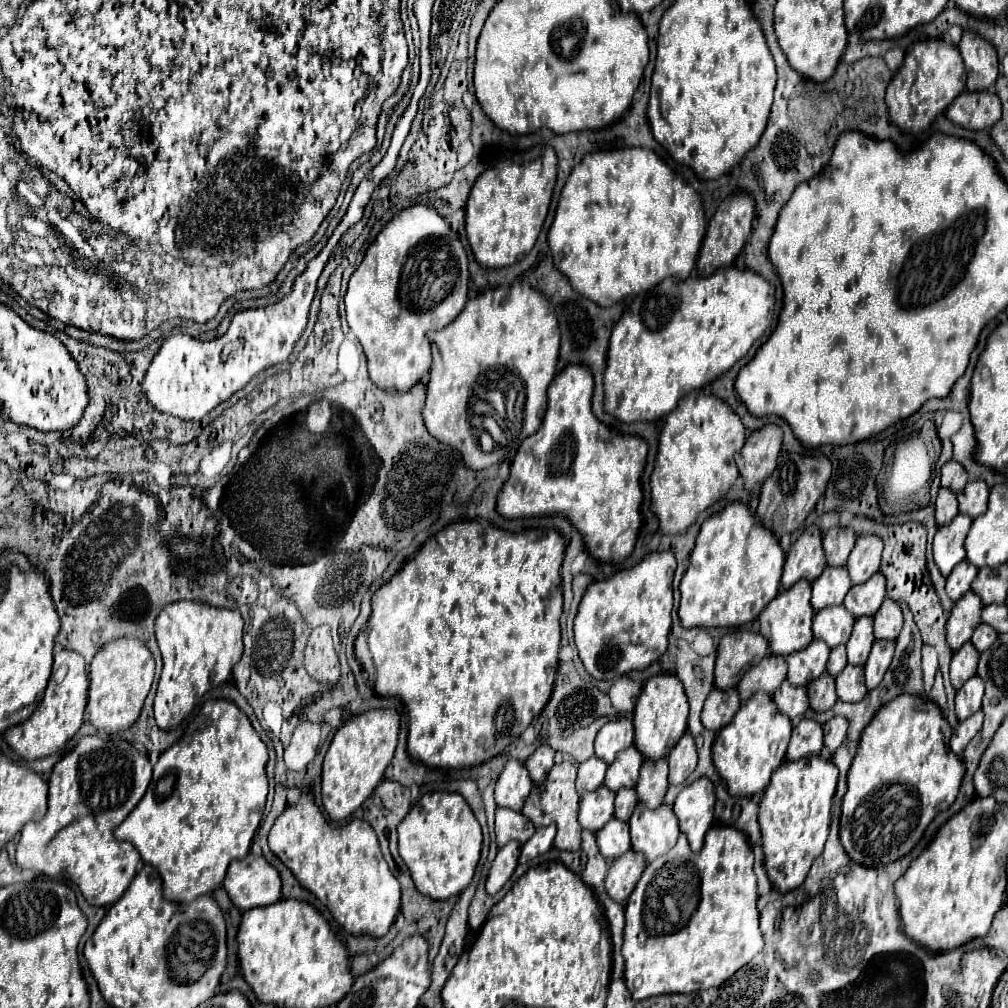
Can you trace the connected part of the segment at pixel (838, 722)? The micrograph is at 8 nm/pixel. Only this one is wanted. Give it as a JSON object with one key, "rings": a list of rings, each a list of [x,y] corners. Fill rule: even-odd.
{"rings":[[[835,716],[823,724],[823,730],[825,730],[825,748],[833,754],[843,744],[843,738],[847,734],[847,720],[843,716]]]}

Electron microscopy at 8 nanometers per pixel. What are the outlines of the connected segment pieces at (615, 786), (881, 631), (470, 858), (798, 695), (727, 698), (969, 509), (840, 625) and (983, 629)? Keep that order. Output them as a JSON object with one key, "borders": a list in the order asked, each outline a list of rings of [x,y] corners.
{"borders":[[[[635,746],[619,752],[615,762],[607,768],[603,784],[611,792],[617,792],[619,788],[635,788],[641,764],[643,764],[643,756]]],[[[885,598],[881,608],[877,610],[875,618],[875,638],[877,640],[895,640],[903,626],[903,614],[897,602]]],[[[455,792],[425,794],[399,824],[399,854],[411,872],[415,888],[423,896],[429,896],[435,900],[449,900],[451,896],[461,894],[469,886],[469,882],[475,874],[475,866],[481,856],[481,844],[483,844],[481,826],[479,826],[475,814],[471,812],[469,804],[463,800],[463,796],[459,796]]],[[[787,680],[775,690],[773,700],[779,708],[779,712],[787,714],[791,720],[799,720],[809,710],[809,698],[805,686],[791,686]]],[[[713,688],[711,696],[707,696],[707,704],[703,706],[701,720],[707,730],[721,730],[731,722],[735,712],[739,710],[741,700],[735,688],[729,690],[719,690]]],[[[971,480],[957,494],[959,512],[967,514],[971,518],[977,518],[987,510],[987,498],[989,498],[989,486],[983,480]]],[[[827,606],[813,618],[813,636],[827,642],[829,648],[837,648],[839,644],[847,644],[853,622],[855,618],[845,606]]],[[[981,624],[979,628],[975,628],[975,632],[973,632],[973,636],[971,636],[971,642],[973,642],[973,646],[975,646],[979,652],[983,652],[983,650],[987,650],[987,648],[995,642],[995,638],[997,638],[997,632],[995,632],[991,626]]]]}

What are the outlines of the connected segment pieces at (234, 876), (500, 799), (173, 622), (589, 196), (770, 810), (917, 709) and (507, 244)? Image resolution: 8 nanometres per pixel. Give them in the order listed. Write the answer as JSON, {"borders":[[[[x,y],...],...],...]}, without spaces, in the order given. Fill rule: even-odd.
{"borders":[[[[255,854],[229,864],[223,888],[227,890],[233,906],[239,910],[269,906],[281,900],[279,872],[275,872],[263,856]]],[[[509,760],[501,772],[501,776],[497,778],[497,786],[495,786],[495,802],[499,808],[509,808],[515,812],[521,812],[529,792],[531,792],[531,778],[527,768],[517,762],[517,760]]],[[[181,600],[181,602],[167,604],[163,608],[163,612],[157,618],[155,634],[157,634],[159,650],[163,654],[163,670],[161,670],[155,704],[153,704],[155,722],[161,730],[171,730],[171,728],[179,726],[191,714],[191,710],[199,704],[199,700],[205,696],[205,692],[221,686],[229,678],[233,666],[241,660],[241,656],[243,656],[243,640],[241,640],[243,638],[243,616],[237,610],[217,608],[217,606],[211,606],[205,602],[195,602],[195,600]]],[[[623,148],[587,154],[583,162],[573,168],[561,192],[547,242],[557,270],[563,272],[573,290],[597,306],[607,308],[625,296],[653,288],[665,278],[687,280],[695,268],[703,234],[705,218],[699,194],[651,150]]],[[[809,756],[797,762],[783,762],[771,776],[769,786],[759,804],[759,824],[763,834],[765,870],[771,884],[781,894],[799,888],[813,860],[823,852],[829,822],[831,822],[831,800],[837,786],[837,768],[831,760]]],[[[901,694],[891,700],[891,704],[879,708],[871,724],[863,730],[851,772],[847,774],[847,792],[843,796],[839,838],[853,862],[863,866],[885,866],[903,858],[919,842],[929,822],[955,802],[965,768],[957,754],[949,754],[949,738],[951,726],[937,704],[923,696]]],[[[535,148],[487,168],[471,188],[465,208],[465,232],[475,260],[485,268],[503,268],[523,260],[543,226],[557,176],[553,148]]]]}

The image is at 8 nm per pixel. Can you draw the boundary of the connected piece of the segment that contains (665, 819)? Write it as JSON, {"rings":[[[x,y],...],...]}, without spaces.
{"rings":[[[639,802],[629,820],[629,826],[631,848],[635,852],[641,852],[647,862],[657,860],[677,844],[679,824],[669,806],[659,806],[651,810],[643,802]]]}

